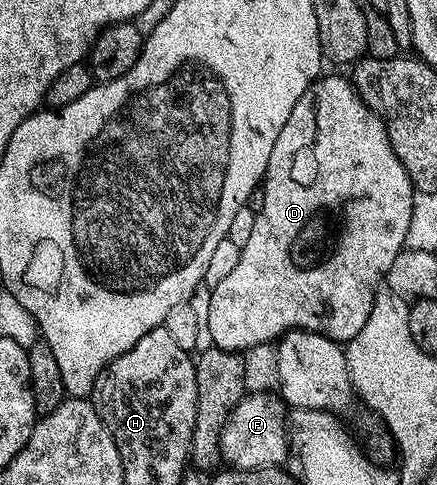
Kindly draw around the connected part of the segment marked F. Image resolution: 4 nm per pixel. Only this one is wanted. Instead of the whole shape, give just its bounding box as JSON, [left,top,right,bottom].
[217,392,289,469]

